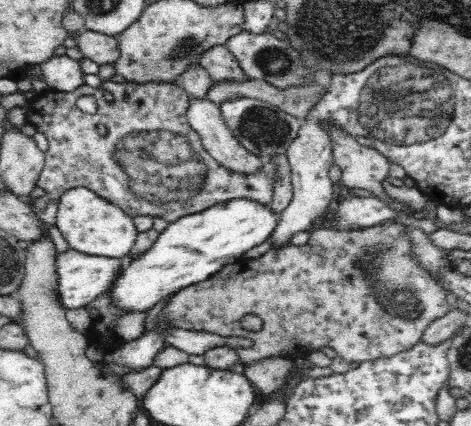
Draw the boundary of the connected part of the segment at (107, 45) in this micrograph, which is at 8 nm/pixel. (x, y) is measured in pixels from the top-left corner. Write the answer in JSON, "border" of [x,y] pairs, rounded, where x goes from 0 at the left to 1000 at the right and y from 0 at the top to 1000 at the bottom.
{"border":[[[174,70],[161,99],[178,134],[197,141],[208,153],[242,150],[255,138],[255,108],[244,85]]]}

